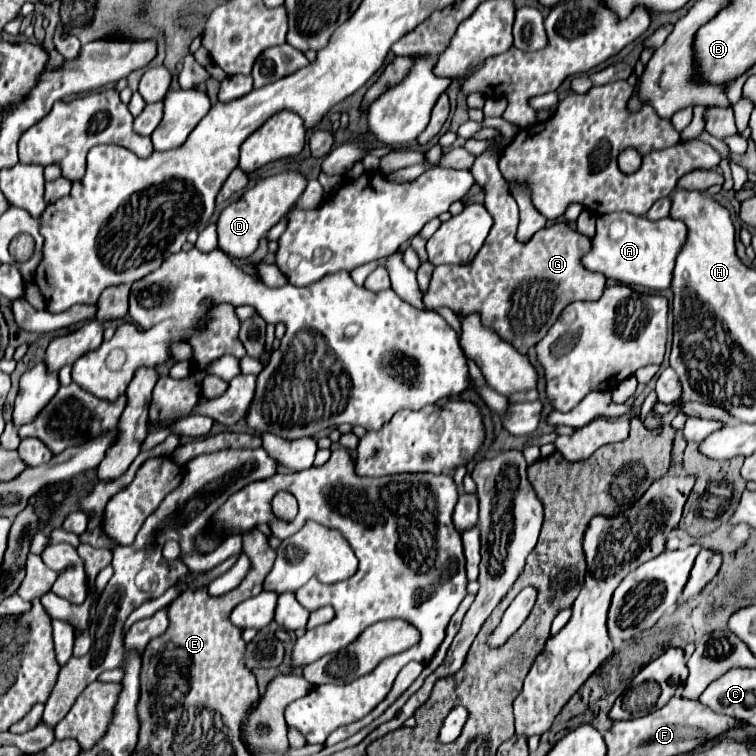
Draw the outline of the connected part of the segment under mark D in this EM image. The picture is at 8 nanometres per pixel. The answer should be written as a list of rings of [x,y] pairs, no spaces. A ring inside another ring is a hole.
[[[287,171],[287,173],[265,177],[255,187],[247,189],[241,195],[241,199],[227,205],[219,215],[219,221],[217,221],[219,249],[233,259],[245,259],[251,253],[255,253],[259,239],[265,237],[265,233],[283,219],[283,215],[297,203],[305,187],[307,187],[307,179],[303,173]]]

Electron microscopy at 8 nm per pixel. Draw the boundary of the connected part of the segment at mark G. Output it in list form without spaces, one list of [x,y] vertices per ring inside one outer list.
[[[497,135],[493,139],[493,145],[487,147],[481,155],[477,155],[475,163],[471,167],[475,183],[485,193],[485,203],[483,205],[487,207],[487,211],[493,215],[493,221],[495,221],[493,227],[491,227],[491,233],[489,233],[485,245],[483,245],[483,249],[473,259],[473,263],[435,267],[433,279],[431,279],[429,289],[425,293],[425,305],[427,305],[427,309],[449,307],[451,311],[461,313],[461,315],[479,313],[483,325],[493,327],[497,331],[497,335],[503,337],[507,343],[511,343],[519,353],[527,353],[529,347],[537,345],[539,339],[543,339],[547,335],[551,325],[557,321],[557,317],[561,315],[561,311],[569,303],[599,299],[603,295],[603,289],[605,289],[605,277],[599,275],[599,273],[591,273],[591,271],[581,267],[581,257],[583,257],[583,253],[587,253],[587,249],[591,249],[591,239],[577,233],[575,229],[571,229],[565,221],[557,221],[557,223],[541,229],[541,233],[537,233],[525,245],[521,245],[515,239],[517,203],[515,203],[513,195],[509,193],[507,183],[501,177],[499,167],[497,167],[497,155],[499,155],[501,149],[503,149],[503,143],[501,143],[501,137]]]

